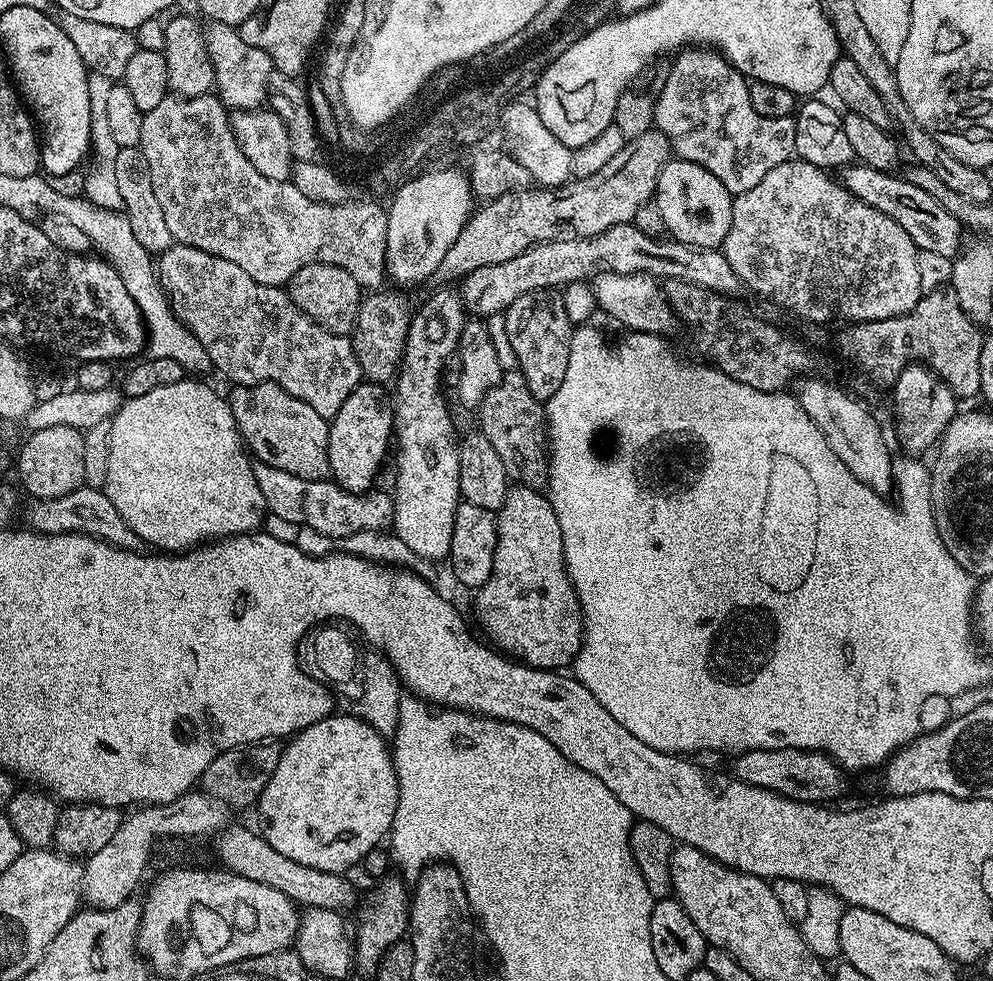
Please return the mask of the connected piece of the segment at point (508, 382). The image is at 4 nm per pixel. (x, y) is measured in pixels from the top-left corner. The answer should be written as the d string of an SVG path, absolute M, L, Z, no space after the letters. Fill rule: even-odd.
M508 370L501 375L499 382L484 395L478 409L480 424L478 431L490 438L490 446L498 458L502 458L502 466L506 466L509 481L526 488L543 489L548 483L548 458L546 455L546 408L534 394L530 394L530 386L526 386L526 378L518 370Z

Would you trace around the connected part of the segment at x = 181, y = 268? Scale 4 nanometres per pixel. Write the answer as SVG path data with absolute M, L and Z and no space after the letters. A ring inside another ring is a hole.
M173 242L165 252L158 256L158 275L160 287L172 306L172 312L198 338L202 350L210 354L210 362L215 371L220 371L233 385L267 382L282 386L294 398L302 398L306 406L314 406L322 418L331 421L342 410L342 402L362 383L362 373L358 358L352 349L348 336L339 336L311 320L305 312L298 310L283 287L275 284L254 282L246 270L206 254L194 246Z

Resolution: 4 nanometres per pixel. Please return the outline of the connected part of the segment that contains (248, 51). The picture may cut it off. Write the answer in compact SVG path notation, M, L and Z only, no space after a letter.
M211 22L204 28L204 41L214 66L215 91L225 108L245 112L261 107L267 101L268 79L274 71L266 50L248 45L242 39L239 27L222 22Z

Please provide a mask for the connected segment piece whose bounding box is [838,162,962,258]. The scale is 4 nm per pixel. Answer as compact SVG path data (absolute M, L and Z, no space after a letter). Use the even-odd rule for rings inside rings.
M853 162L839 173L838 179L846 190L850 190L850 194L854 194L859 200L866 202L866 206L874 206L874 210L882 210L882 214L894 218L894 222L898 222L898 226L902 226L902 230L906 230L906 234L910 234L914 246L919 251L942 254L949 258L955 257L961 251L962 225L956 221L954 214L950 214L950 210L946 210L946 206L942 206L942 202L930 198L930 194L926 194L926 190L922 190L920 187L914 186L914 182L904 179L903 175L893 174L891 171L883 172L877 168Z

